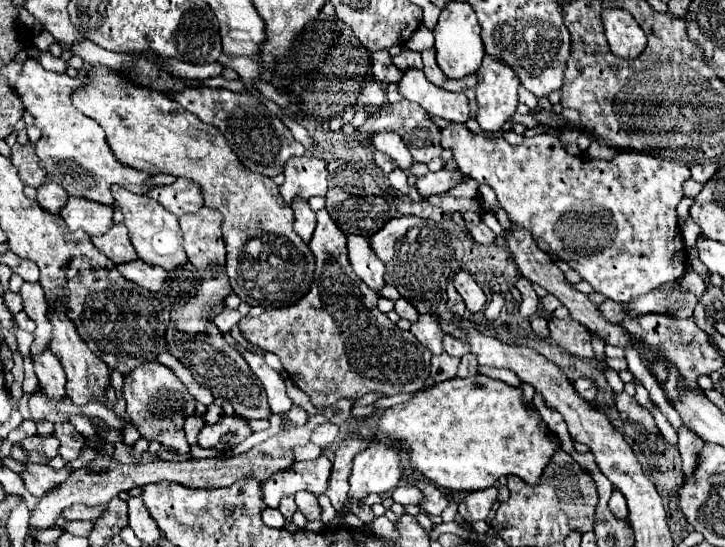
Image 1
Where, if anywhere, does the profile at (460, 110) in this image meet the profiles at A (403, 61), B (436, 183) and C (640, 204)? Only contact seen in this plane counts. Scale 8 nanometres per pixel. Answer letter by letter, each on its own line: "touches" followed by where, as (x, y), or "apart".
A: touches (414, 68)
B: apart
C: touches (458, 122)

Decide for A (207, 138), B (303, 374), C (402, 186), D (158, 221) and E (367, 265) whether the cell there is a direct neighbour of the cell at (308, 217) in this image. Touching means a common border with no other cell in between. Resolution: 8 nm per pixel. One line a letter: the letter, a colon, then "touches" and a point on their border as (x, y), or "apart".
A: touches (294, 229)
B: touches (314, 229)
C: apart
D: apart
E: apart

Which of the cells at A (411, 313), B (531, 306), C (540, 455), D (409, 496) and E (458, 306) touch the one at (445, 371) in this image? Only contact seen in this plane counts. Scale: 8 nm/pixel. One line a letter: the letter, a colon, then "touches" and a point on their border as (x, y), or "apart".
A: apart
B: apart
C: touches (446, 379)
D: apart
E: apart

